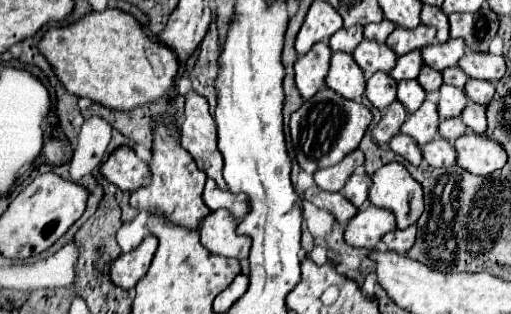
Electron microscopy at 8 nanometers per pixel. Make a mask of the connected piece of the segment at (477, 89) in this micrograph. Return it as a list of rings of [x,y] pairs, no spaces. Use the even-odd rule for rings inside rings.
[[[467,80],[465,94],[477,104],[489,104],[495,96],[495,84],[491,80]]]

